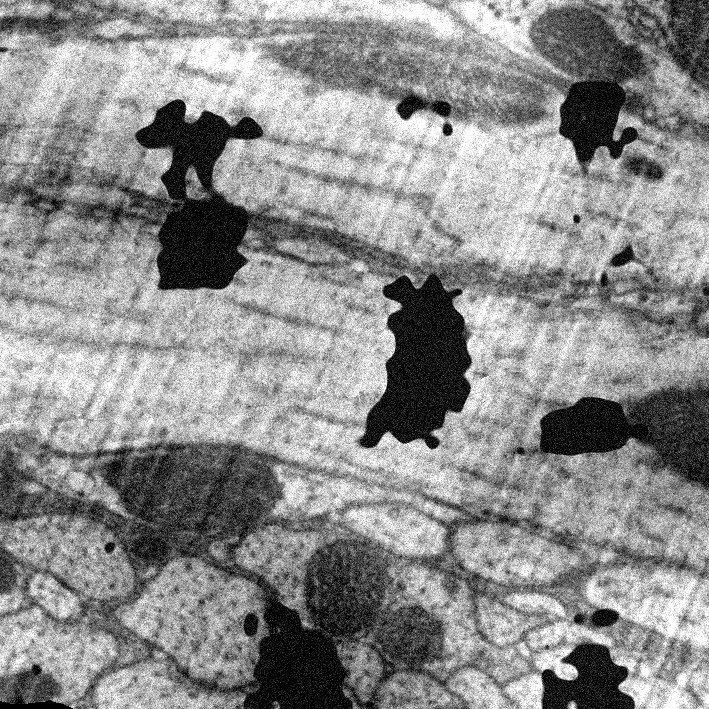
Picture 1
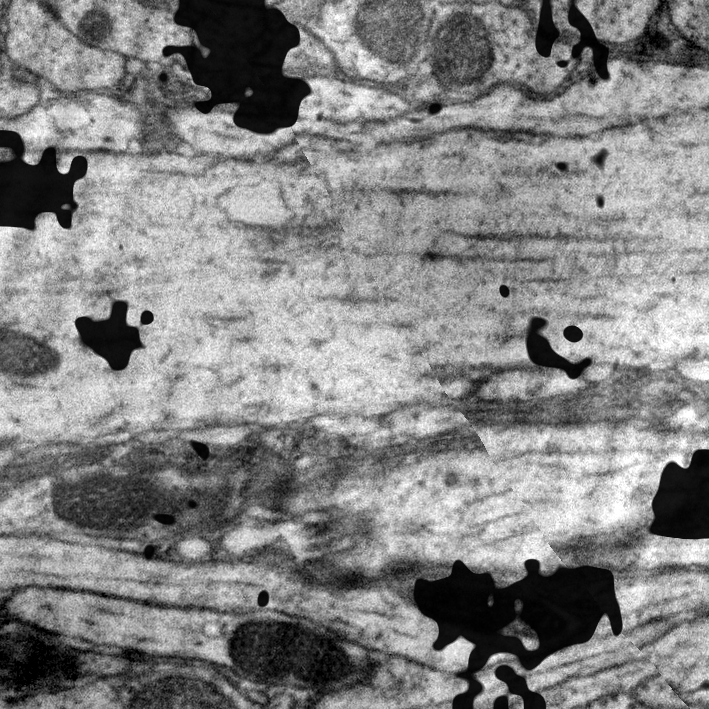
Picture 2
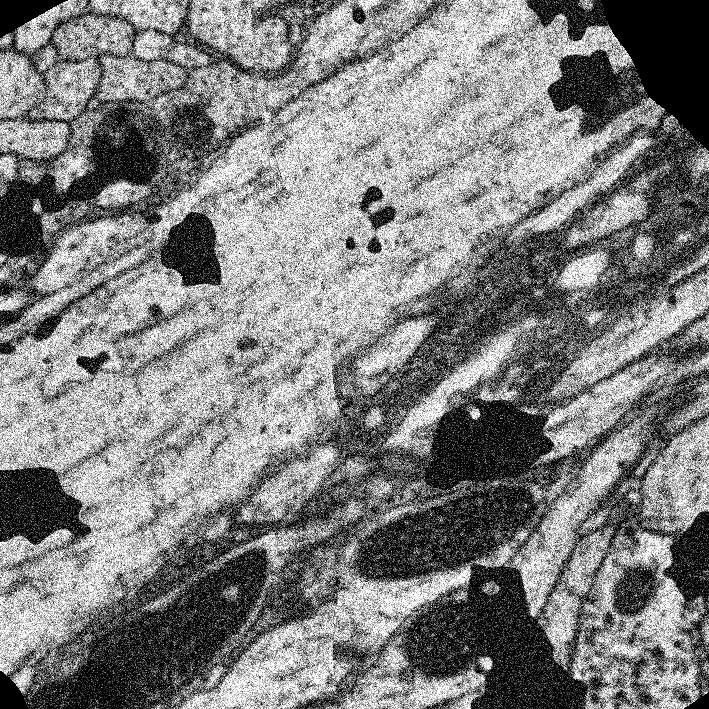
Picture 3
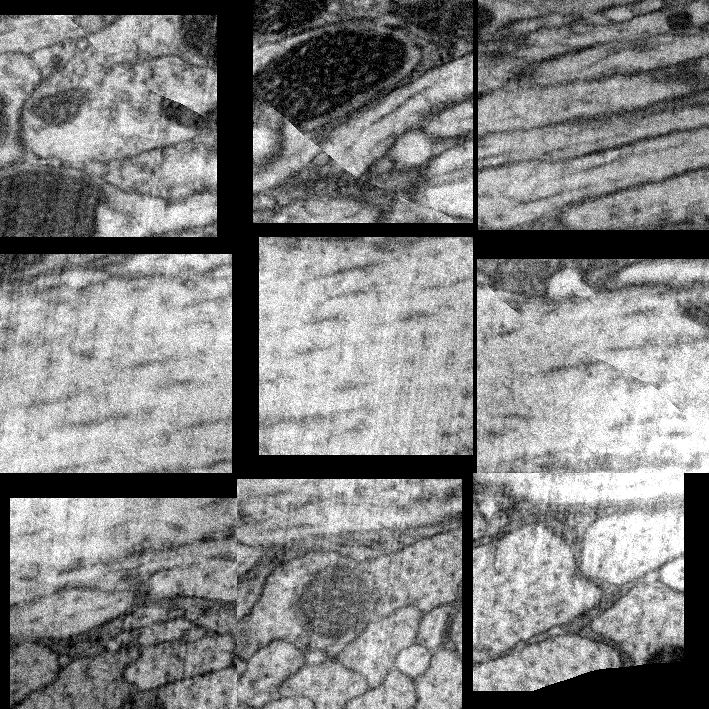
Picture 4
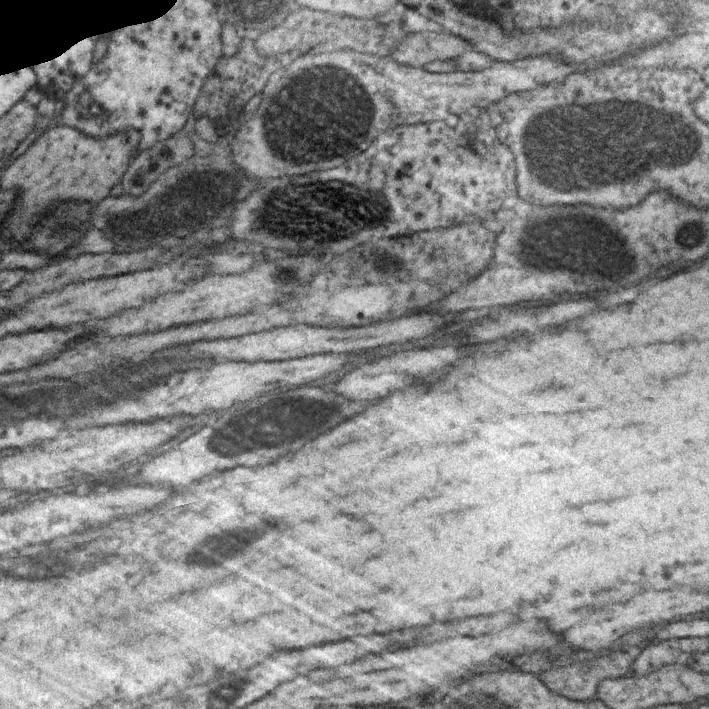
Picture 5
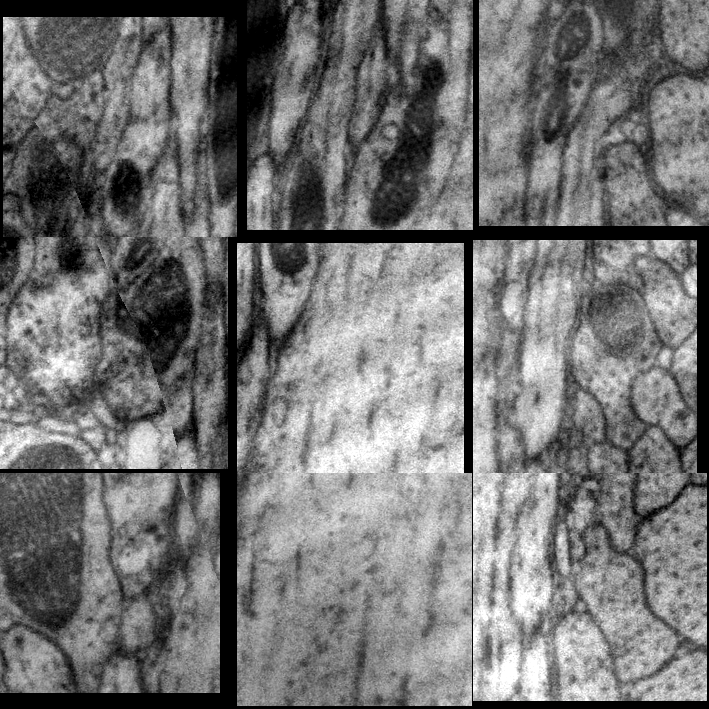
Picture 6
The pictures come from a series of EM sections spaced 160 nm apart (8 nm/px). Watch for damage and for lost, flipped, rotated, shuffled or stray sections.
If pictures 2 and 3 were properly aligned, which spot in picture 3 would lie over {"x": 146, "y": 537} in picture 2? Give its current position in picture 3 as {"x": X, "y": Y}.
{"x": 158, "y": 700}

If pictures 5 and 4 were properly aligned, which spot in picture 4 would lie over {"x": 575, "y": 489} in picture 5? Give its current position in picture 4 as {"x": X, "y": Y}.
{"x": 168, "y": 436}

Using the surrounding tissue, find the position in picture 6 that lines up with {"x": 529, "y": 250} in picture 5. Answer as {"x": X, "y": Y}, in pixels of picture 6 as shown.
{"x": 141, "y": 443}

